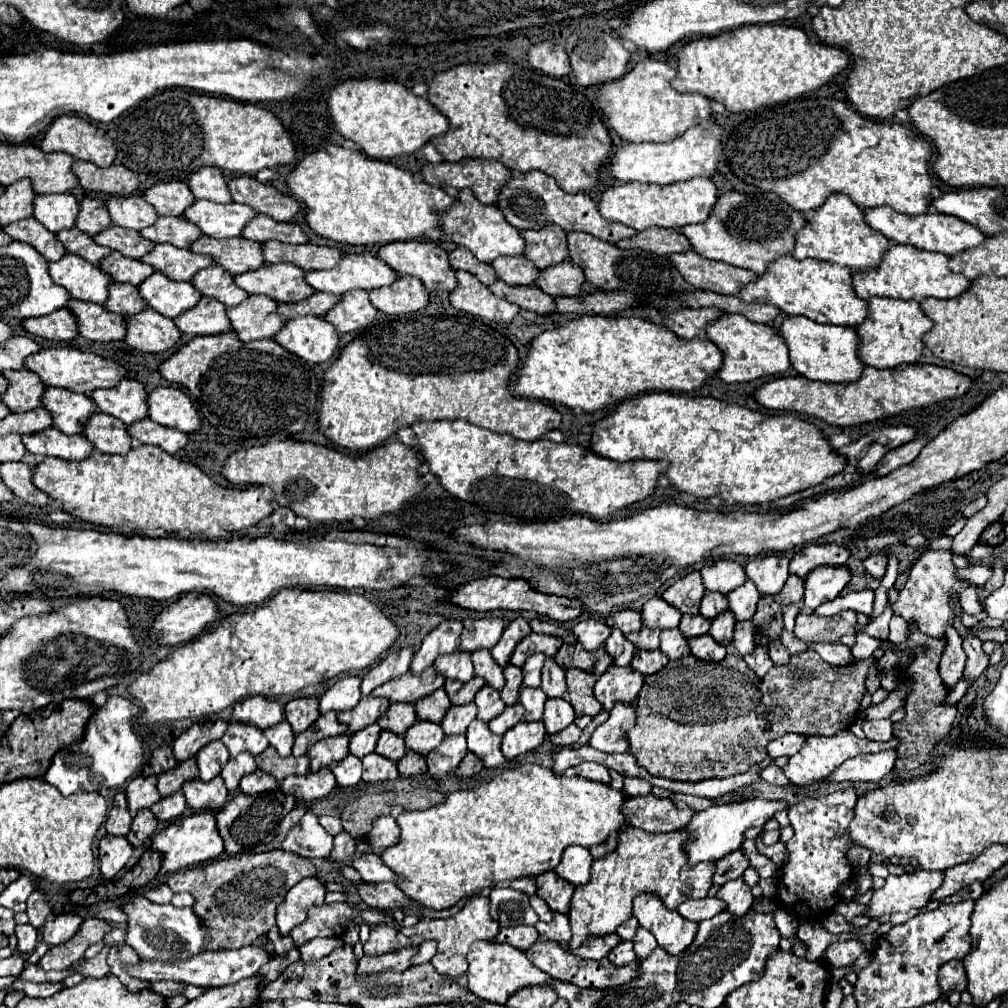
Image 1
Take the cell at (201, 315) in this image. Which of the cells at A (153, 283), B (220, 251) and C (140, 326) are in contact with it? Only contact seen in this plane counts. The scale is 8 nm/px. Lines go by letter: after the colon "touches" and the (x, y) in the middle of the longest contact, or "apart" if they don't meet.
A: touches (190, 308)
B: apart
C: touches (178, 327)

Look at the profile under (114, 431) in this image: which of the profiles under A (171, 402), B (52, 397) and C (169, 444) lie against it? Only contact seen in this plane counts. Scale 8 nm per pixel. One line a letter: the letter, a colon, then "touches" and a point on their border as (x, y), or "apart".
A: apart
B: touches (88, 419)
C: touches (131, 435)

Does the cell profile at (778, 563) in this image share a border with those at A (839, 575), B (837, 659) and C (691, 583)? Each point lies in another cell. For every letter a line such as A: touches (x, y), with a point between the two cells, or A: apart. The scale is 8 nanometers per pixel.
A: apart
B: apart
C: apart

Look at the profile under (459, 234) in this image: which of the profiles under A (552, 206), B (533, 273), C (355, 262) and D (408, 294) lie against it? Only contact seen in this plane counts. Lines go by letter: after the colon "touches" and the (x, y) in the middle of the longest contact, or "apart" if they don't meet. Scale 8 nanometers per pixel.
A: touches (506, 219)
B: touches (506, 255)
C: apart
D: apart

